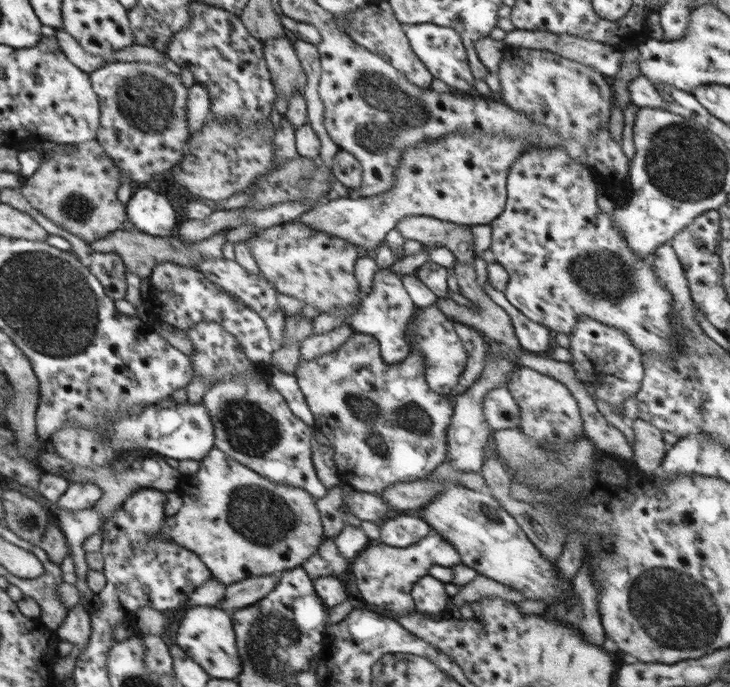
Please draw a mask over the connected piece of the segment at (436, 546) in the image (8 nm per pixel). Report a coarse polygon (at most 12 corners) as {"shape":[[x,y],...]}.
{"shape":[[432,532],[407,547],[369,543],[352,561],[362,600],[402,615],[432,565],[461,562]]}

